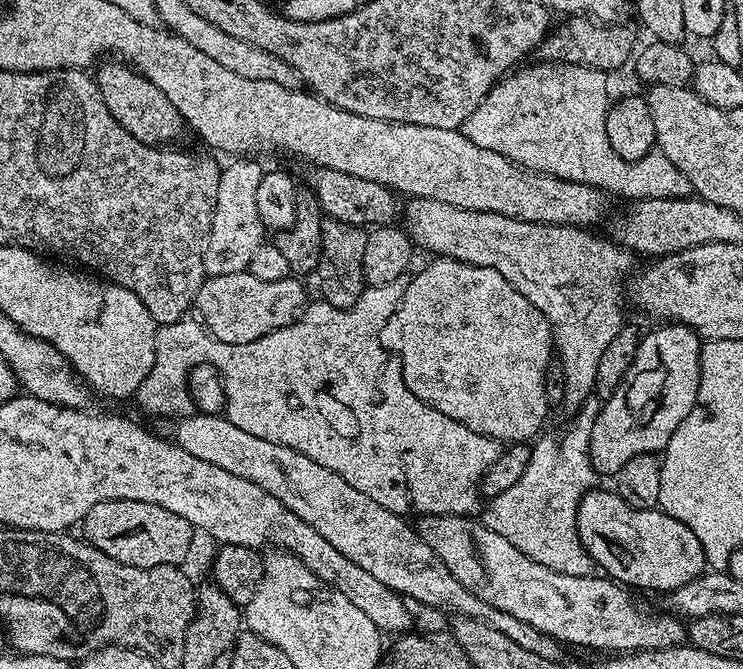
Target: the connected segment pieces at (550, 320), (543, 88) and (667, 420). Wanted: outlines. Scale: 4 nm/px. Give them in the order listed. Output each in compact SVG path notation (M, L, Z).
M422 196L409 199L405 204L408 205L405 208L403 205L402 208L402 220L404 216L402 227L412 237L413 245L417 249L425 248L426 251L433 252L431 255L436 258L447 258L473 264L474 266L486 266L487 268L498 270L498 274L502 274L502 278L506 278L506 282L510 282L510 286L514 286L514 290L518 290L518 294L522 294L522 298L529 300L544 315L546 322L552 328L552 339L555 351L558 353L558 363L560 363L562 370L566 374L563 409L570 410L569 413L572 414L579 412L582 405L595 393L598 358L602 358L602 353L606 351L606 346L610 346L610 341L613 340L614 334L618 334L618 330L625 327L624 300L626 304L626 281L633 271L633 253L629 252L627 248L621 248L620 245L615 244L611 238L604 237L603 240L602 237L595 236L595 231L587 228L574 228L563 224L539 224L538 222L526 222L518 218L506 218L506 214L494 214L493 212L483 212L482 210L462 210L462 206L450 206L447 202L438 202L434 198L424 198Z
M535 63L505 76L490 89L478 110L466 118L462 131L466 138L470 138L470 142L474 142L474 146L482 146L482 150L494 150L494 154L502 154L502 158L510 158L510 162L520 164L531 172L545 172L548 176L589 184L613 197L628 196L629 201L654 198L679 200L693 195L686 174L682 174L682 170L678 170L670 158L652 154L646 162L637 162L614 154L614 146L610 146L610 138L606 138L606 114L610 99L609 77L605 73L581 64Z
M675 322L656 326L652 333L645 335L638 346L638 354L622 382L614 390L612 396L601 403L600 413L596 415L594 426L590 430L590 446L588 457L592 459L593 469L598 473L615 474L619 468L626 466L630 458L638 454L660 454L670 442L674 430L694 410L694 402L698 398L700 385L700 345L701 337L696 331L684 324Z

